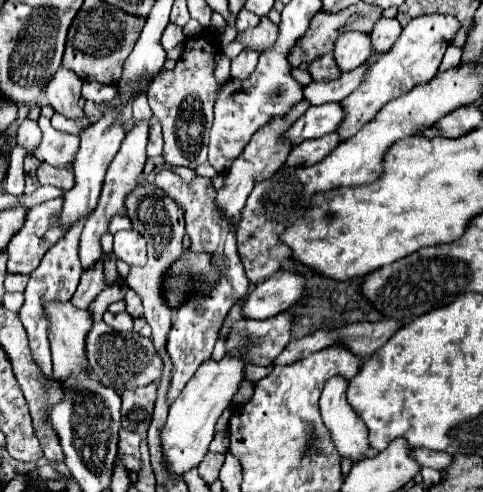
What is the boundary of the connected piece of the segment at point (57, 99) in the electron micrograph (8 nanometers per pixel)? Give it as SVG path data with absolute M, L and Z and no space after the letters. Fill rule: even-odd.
M67 68L57 70L57 74L51 78L51 82L47 84L47 90L45 90L55 112L59 112L63 116L73 116L75 120L87 118L85 110L77 106L77 88L81 88L81 84L83 84L83 80L75 72L71 72Z

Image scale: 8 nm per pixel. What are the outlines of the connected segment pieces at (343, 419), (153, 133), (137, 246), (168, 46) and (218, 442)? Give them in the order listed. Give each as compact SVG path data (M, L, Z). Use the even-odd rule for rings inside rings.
M333 376L323 388L319 406L339 456L359 462L369 450L367 428L347 402L347 386L347 380Z
M153 120L149 128L149 144L147 144L147 154L151 158L159 158L163 154L163 134L161 134L161 124Z
M127 230L127 232L117 232L115 234L115 246L113 252L119 260L127 262L129 266L141 266L147 260L147 248L145 248L145 238L139 232Z
M167 24L167 28L165 28L165 32L163 32L163 36L161 36L161 46L163 46L163 50L165 52L169 52L169 50L173 50L175 46L179 46L183 42L183 32L181 32L181 26L177 26L177 24Z
M217 432L213 442L211 442L211 446L209 446L209 450L225 454L229 450L229 436L227 436L227 432Z

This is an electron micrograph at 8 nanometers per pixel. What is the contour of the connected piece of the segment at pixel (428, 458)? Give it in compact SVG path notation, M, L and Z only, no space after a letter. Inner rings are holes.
M427 448L413 450L413 458L421 466L429 466L429 468L435 468L435 470L443 470L453 462L453 456L449 456L447 452L437 452L437 450L427 450Z

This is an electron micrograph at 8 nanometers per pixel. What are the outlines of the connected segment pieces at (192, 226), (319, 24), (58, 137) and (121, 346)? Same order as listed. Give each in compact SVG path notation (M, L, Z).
M161 170L155 178L157 188L165 190L173 202L177 202L183 208L185 214L185 226L187 226L187 236L191 238L189 244L189 252L205 252L211 256L211 264L219 270L219 280L213 284L211 292L207 296L191 296L189 300L185 300L181 306L177 306L173 310L173 328L169 330L167 336L167 354L173 362L173 376L169 380L169 404L181 394L181 390L185 388L185 384L189 382L189 378L195 374L195 370L199 368L201 362L205 362L211 352L213 346L219 338L219 330L225 322L225 316L229 314L231 306L239 300L245 298L249 292L249 280L245 276L245 268L241 264L239 252L237 252L237 242L235 242L235 230L233 224L227 220L227 216L221 212L221 208L217 206L217 192L211 184L211 178L197 178L191 184L181 182L181 178L177 174L173 174L171 170Z
M357 2L337 14L323 14L323 12L317 12L305 32L305 36L301 36L301 40L297 40L293 52L289 52L289 64L293 68L301 66L303 62L313 62L317 56L323 56L325 52L333 52L333 44L337 40L337 36L345 34L345 32L351 32L351 30L359 30L359 32L371 32L375 22L381 18L381 8L377 6L371 6L371 4L365 4L365 2Z
M41 116L39 118L39 128L43 132L43 140L39 144L39 148L35 150L35 156L41 162L53 164L57 168L73 168L73 160L77 156L77 144L79 138L73 134L65 134L65 132L57 132L49 118Z
M125 282L111 284L97 296L97 300L89 308L93 312L93 330L87 336L89 366L93 368L95 378L101 384L113 388L117 394L121 394L129 388L141 388L151 382L159 382L161 368L163 368L163 360L161 360L159 352L153 348L151 338L143 338L141 334L133 334L133 332L115 332L113 328L109 328L103 322L103 312L107 310L107 300L109 298L125 298L127 290L129 288Z

